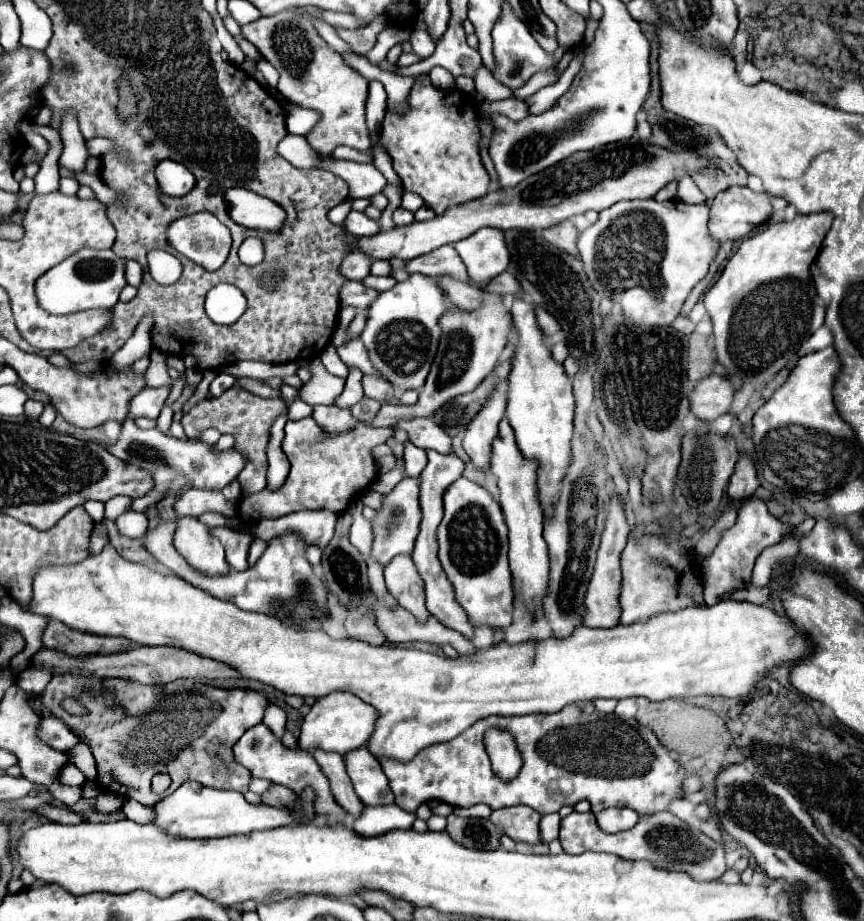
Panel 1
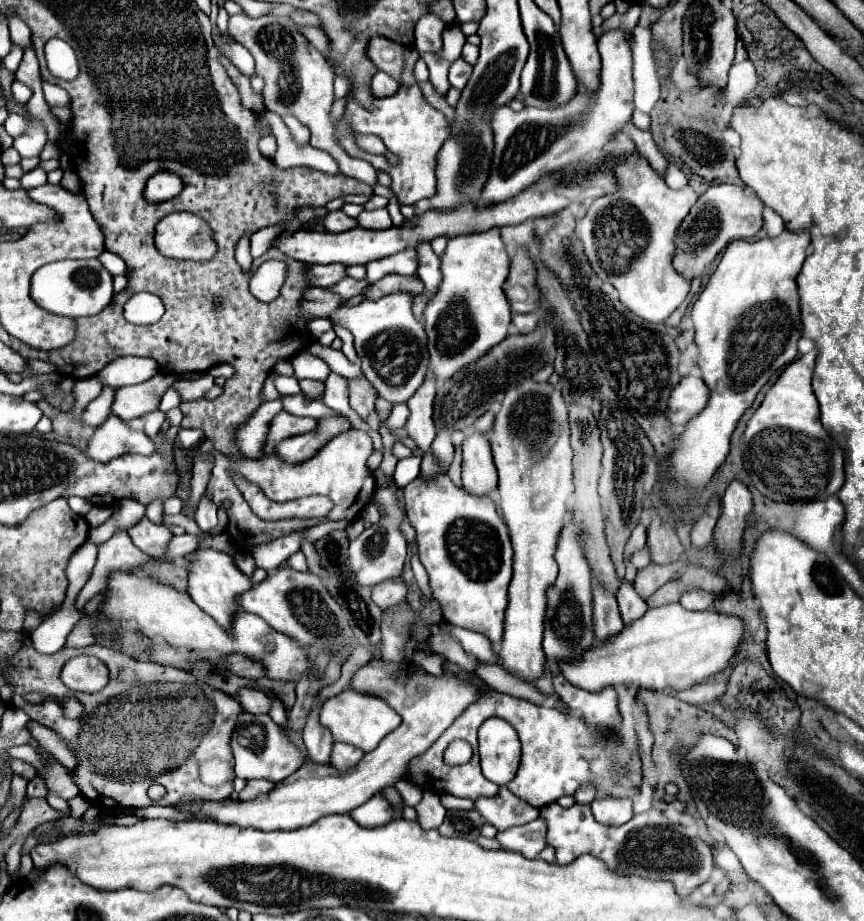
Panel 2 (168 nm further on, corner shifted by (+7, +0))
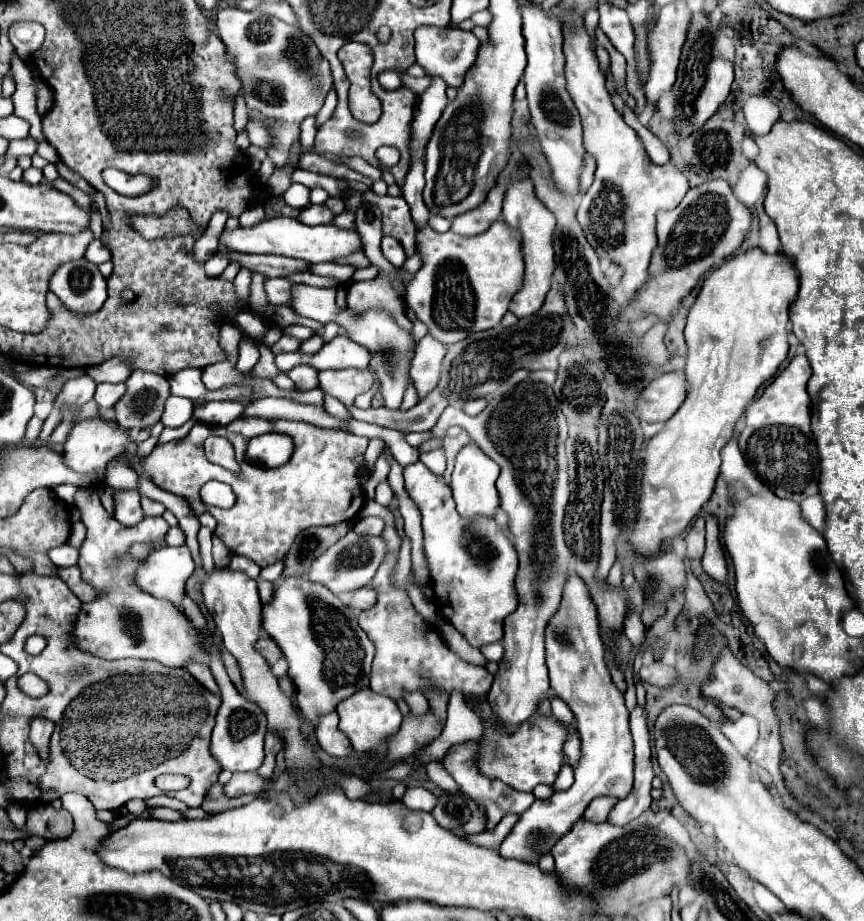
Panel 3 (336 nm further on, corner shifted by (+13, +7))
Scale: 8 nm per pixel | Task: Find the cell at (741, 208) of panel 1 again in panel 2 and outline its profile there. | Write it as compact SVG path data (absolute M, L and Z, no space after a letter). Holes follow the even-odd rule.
M733 184L711 186L705 194L697 198L695 206L689 210L687 218L681 222L677 230L675 256L673 256L675 270L687 280L699 278L705 272L705 268L717 258L717 254L723 252L733 240L749 240L761 230L761 222L763 222L761 212L763 212L763 202L759 198L747 198L743 194L743 188ZM703 214L713 216L713 220L717 222L699 224L699 216Z

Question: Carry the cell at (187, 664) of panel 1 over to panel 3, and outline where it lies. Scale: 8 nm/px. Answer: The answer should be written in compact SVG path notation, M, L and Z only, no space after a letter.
M261 637L261 639L255 643L255 647L257 647L257 651L265 657L265 661L269 661L271 665L281 657L279 647L277 647L277 645L275 645L275 641L273 641L273 639L269 639L269 637Z

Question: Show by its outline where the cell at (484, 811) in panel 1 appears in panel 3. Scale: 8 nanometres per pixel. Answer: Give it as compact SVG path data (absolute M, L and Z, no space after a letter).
M429 763L425 767L425 771L427 771L429 781L433 781L441 791L445 791L445 793L459 793L457 783L453 783L451 775L445 771L445 767L441 763Z

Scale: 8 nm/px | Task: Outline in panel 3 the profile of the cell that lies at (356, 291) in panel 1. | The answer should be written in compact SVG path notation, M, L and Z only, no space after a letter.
M269 279L265 283L265 291L267 291L267 299L271 305L287 305L291 307L291 289L295 283L291 283L289 279Z

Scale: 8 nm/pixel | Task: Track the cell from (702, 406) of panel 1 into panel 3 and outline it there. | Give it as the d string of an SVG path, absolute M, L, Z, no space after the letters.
M683 371L663 373L639 393L637 413L647 423L667 421L681 407L685 395L687 395L685 373Z

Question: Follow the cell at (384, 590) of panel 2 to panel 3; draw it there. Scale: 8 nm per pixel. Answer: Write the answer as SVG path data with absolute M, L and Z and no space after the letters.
M361 587L351 595L349 607L357 609L357 611L365 611L369 607L373 607L377 603L377 593L373 591L373 587Z

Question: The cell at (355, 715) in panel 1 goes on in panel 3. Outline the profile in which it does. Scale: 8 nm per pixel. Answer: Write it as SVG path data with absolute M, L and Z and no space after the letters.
M363 687L361 691L357 691L357 695L351 695L349 699L343 699L341 703L337 703L335 707L337 715L339 715L339 729L351 739L351 745L357 753L367 753L373 749L379 749L381 743L385 741L387 735L393 735L399 725L401 725L401 711L397 709L395 701L379 695L375 691L371 691L369 687Z

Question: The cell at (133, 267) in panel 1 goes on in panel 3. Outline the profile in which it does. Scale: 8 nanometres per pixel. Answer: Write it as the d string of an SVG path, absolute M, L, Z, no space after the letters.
M93 241L87 251L85 251L85 259L91 261L91 263L105 263L105 261L111 261L111 253L107 251L107 247L101 243L101 241Z

